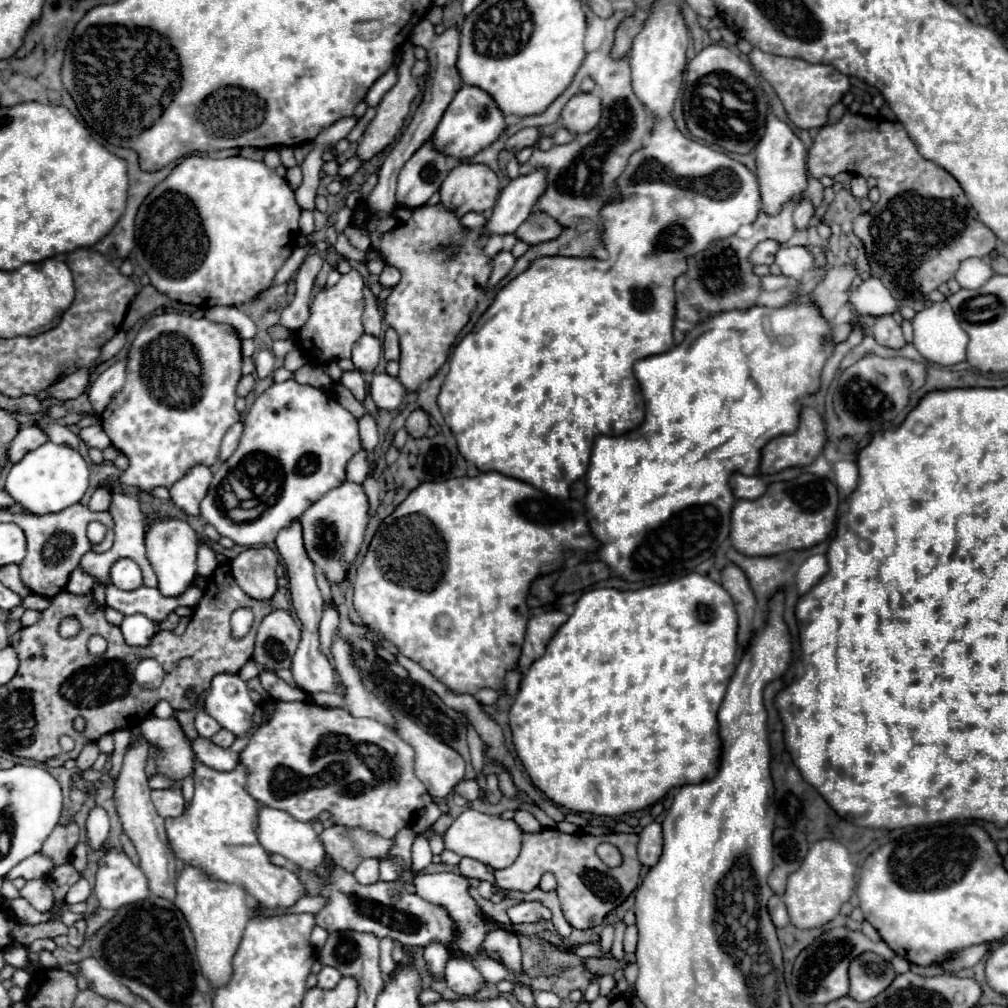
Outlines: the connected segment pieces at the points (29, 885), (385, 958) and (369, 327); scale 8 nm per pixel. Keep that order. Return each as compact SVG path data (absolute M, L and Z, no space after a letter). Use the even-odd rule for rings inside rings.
M32 880L32 882L26 882L26 886L22 888L22 898L26 898L38 912L46 912L52 908L54 900L52 900L52 892L48 888L46 882L42 880Z
M384 938L384 940L380 940L380 970L384 972L384 974L390 974L392 970L394 970L394 960L392 960L392 940L388 940L388 938Z
M364 286L364 298L366 298L364 332L366 334L372 334L372 336L380 336L380 330L382 330L382 314L380 314L380 310L376 306L376 298L368 290L368 286Z

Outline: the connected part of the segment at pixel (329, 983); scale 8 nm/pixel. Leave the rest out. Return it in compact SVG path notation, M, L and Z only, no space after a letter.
M324 966L318 974L318 986L320 988L334 988L340 982L340 972L336 972L336 968L332 966Z

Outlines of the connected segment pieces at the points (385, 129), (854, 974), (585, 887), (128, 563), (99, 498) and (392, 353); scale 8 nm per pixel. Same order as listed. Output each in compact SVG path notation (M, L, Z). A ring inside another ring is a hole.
M407 42L403 45L402 50L404 51L404 62L400 64L400 68L398 68L398 82L396 82L396 86L382 98L382 102L380 102L380 106L376 108L376 116L374 116L374 120L368 124L368 128L364 130L364 136L362 136L362 140L360 140L360 146L358 146L358 158L360 160L370 160L372 156L376 156L378 152L382 152L388 144L392 144L394 142L394 138L400 134L400 130L402 130L402 126L404 126L404 120L406 120L406 116L410 114L410 104L412 104L412 100L418 96L418 82L412 78L412 66L414 66L414 62L416 62L416 58L414 58L414 45L411 42Z
M862 952L852 960L848 966L848 976L850 976L850 992L858 1002L872 1000L880 992L888 988L888 984L896 978L896 972L888 960L874 952Z
M542 828L540 832L522 832L522 850L516 862L504 870L494 870L494 882L502 890L530 892L538 886L544 872L552 872L558 880L558 898L566 920L574 928L594 928L602 924L604 916L622 904L628 894L638 886L642 864L636 858L638 834L564 834L560 830ZM602 842L614 844L622 854L622 864L616 868L606 866L598 854L596 846Z
M122 558L112 566L110 582L120 590L136 590L142 586L142 570L134 560Z
M100 484L94 490L94 494L92 494L90 502L88 502L88 508L90 510L108 510L110 508L110 502L112 502L112 490L110 490L110 486Z
M388 328L384 336L384 358L386 360L398 360L400 358L400 346L398 346L398 334Z

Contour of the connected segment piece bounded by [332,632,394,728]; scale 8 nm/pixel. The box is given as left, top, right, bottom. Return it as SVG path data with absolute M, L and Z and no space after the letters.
M336 632L334 640L332 640L332 656L336 662L336 670L344 684L346 710L352 716L368 716L368 718L374 718L374 720L386 724L388 728L392 728L394 718L390 714L388 706L384 706L376 696L372 696L372 692L368 692L364 688L360 670L356 668L356 664L352 660L350 642L340 632Z

